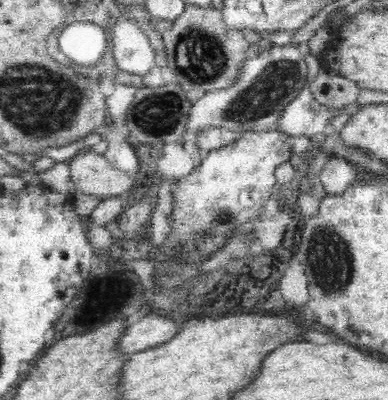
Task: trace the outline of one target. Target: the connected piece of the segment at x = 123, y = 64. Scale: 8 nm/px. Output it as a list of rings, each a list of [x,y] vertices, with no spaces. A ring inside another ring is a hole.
[[[121,18],[111,28],[116,70],[146,76],[154,65],[154,49],[136,25],[136,19]]]

